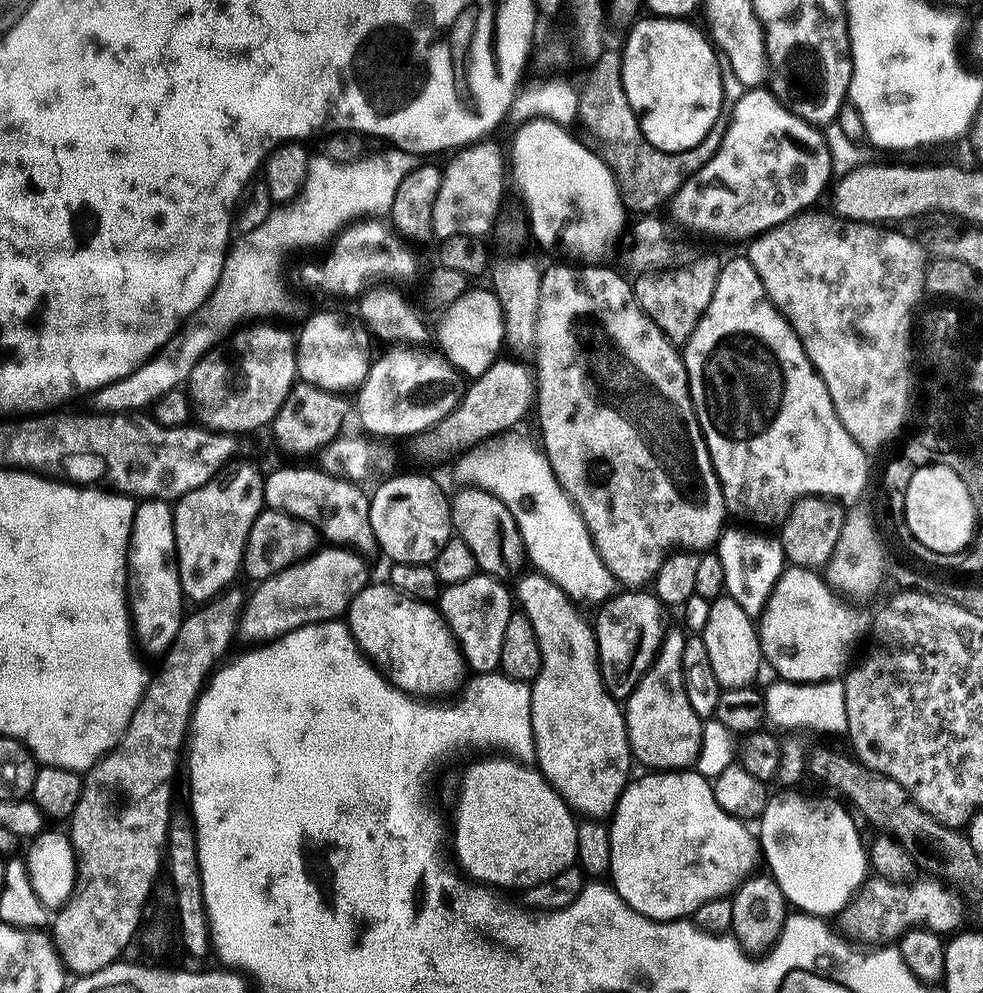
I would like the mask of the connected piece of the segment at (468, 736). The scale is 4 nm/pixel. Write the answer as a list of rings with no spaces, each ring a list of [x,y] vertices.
[[[499,670],[482,672],[467,681],[463,692],[464,700],[451,705],[456,711],[458,732],[464,734],[456,736],[456,750],[480,748],[485,744],[488,748],[505,748],[512,760],[531,765],[536,758],[536,743],[532,737],[532,689],[529,681],[515,680]]]

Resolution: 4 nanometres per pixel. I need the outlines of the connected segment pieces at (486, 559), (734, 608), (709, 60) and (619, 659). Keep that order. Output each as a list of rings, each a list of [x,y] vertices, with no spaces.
[[[464,486],[459,491],[460,493],[456,497],[453,495],[450,500],[452,526],[455,535],[473,551],[477,569],[497,578],[519,577],[526,568],[524,539],[508,507],[497,496],[484,492],[481,488]]]
[[[721,594],[710,603],[710,615],[706,618],[706,626],[703,633],[706,642],[706,651],[710,654],[710,666],[714,666],[714,678],[718,678],[721,689],[726,688],[747,688],[753,683],[752,680],[760,672],[762,665],[762,653],[760,650],[760,634],[753,617],[738,606],[738,602],[727,594]]]
[[[655,14],[637,19],[627,29],[628,41],[622,47],[622,82],[626,98],[640,121],[640,129],[646,138],[658,150],[663,152],[681,152],[690,150],[702,142],[704,135],[716,120],[721,119],[720,108],[725,107],[724,87],[718,74],[718,52],[710,43],[709,37],[700,32],[684,18],[665,18]]]
[[[624,590],[624,593],[613,595],[603,601],[600,613],[594,621],[594,635],[596,637],[596,654],[600,666],[600,677],[606,690],[617,702],[627,701],[628,695],[638,686],[638,682],[647,674],[649,666],[656,661],[656,654],[660,651],[660,643],[666,635],[664,628],[664,612],[659,600],[648,590]]]

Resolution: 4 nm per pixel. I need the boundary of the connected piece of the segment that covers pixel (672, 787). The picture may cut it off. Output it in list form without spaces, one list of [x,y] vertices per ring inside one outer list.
[[[656,770],[651,774],[644,774],[641,780],[633,779],[620,795],[620,801],[616,803],[616,811],[610,820],[612,833],[612,866],[610,869],[610,884],[618,895],[638,914],[649,916],[651,920],[682,920],[691,917],[707,900],[723,900],[731,897],[745,880],[757,871],[756,860],[761,859],[762,853],[757,840],[747,823],[735,820],[714,798],[714,790],[709,777],[701,776],[695,770]]]

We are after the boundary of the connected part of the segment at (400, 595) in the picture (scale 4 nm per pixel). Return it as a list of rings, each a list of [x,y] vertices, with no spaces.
[[[369,582],[365,584],[364,589],[360,591],[354,598],[354,602],[350,602],[348,611],[346,613],[346,623],[348,629],[352,631],[352,636],[356,639],[356,643],[361,652],[384,673],[387,679],[391,680],[396,687],[401,688],[404,692],[411,694],[416,698],[436,698],[432,696],[444,696],[447,692],[452,692],[456,687],[459,689],[461,685],[465,683],[466,675],[466,663],[464,660],[464,654],[460,651],[460,645],[455,636],[452,634],[451,628],[444,622],[444,617],[440,615],[439,611],[431,603],[415,600],[412,596],[408,596],[404,592],[399,592],[398,589],[392,587],[391,583],[383,582],[384,584],[375,584],[375,582]]]

